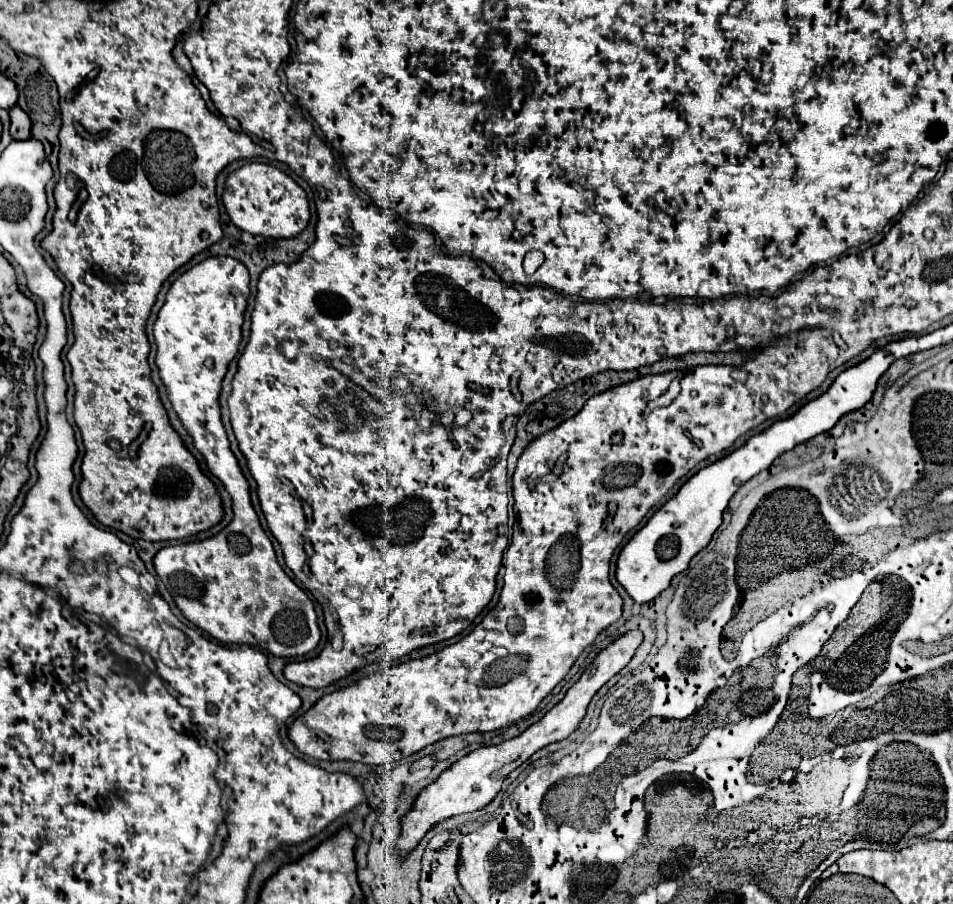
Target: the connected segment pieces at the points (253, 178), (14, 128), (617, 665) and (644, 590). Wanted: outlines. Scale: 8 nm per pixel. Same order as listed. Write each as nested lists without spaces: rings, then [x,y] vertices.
[[[247,163],[225,181],[223,203],[233,224],[242,231],[266,238],[297,237],[311,219],[307,193],[281,169],[267,163]]]
[[[19,107],[9,109],[11,115],[11,137],[15,141],[25,141],[31,137],[31,119],[27,119],[27,113],[23,113]]]
[[[629,631],[625,633],[621,639],[617,639],[615,643],[611,643],[607,649],[603,649],[593,663],[585,669],[585,673],[581,675],[581,679],[565,693],[565,697],[545,713],[545,717],[531,725],[527,731],[523,731],[519,737],[503,741],[499,745],[489,745],[489,747],[481,747],[469,755],[465,755],[463,759],[459,759],[457,763],[453,763],[449,769],[445,769],[437,781],[433,781],[429,787],[425,787],[413,809],[401,819],[401,827],[403,833],[397,841],[397,855],[405,857],[407,851],[411,851],[415,847],[415,843],[441,819],[459,815],[459,813],[469,813],[469,811],[477,811],[481,807],[485,807],[489,801],[493,801],[493,797],[501,791],[503,779],[517,769],[523,761],[527,761],[537,749],[551,745],[555,741],[563,741],[567,739],[583,721],[585,711],[589,701],[593,699],[593,695],[613,677],[617,675],[633,657],[635,649],[639,647],[639,643],[643,641],[643,633],[641,631]]]
[[[875,353],[863,363],[845,369],[843,373],[839,373],[827,393],[805,403],[793,417],[775,421],[767,431],[751,437],[737,451],[697,471],[673,499],[669,499],[659,511],[655,511],[647,525],[641,527],[621,549],[617,559],[615,577],[635,599],[635,603],[647,603],[655,599],[661,591],[669,587],[671,579],[677,573],[685,571],[689,567],[689,561],[709,545],[713,533],[721,525],[723,509],[727,507],[739,485],[767,469],[781,453],[813,439],[819,433],[829,431],[845,413],[861,409],[865,403],[869,403],[875,393],[877,381],[883,375],[875,373],[875,369]]]

